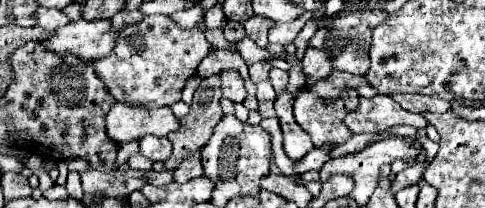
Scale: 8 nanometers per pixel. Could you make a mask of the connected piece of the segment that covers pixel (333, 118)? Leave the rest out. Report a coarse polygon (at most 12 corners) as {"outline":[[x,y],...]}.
{"outline":[[301,90],[293,104],[297,124],[315,146],[343,144],[351,132],[343,116],[359,104],[347,90],[333,102]]}

